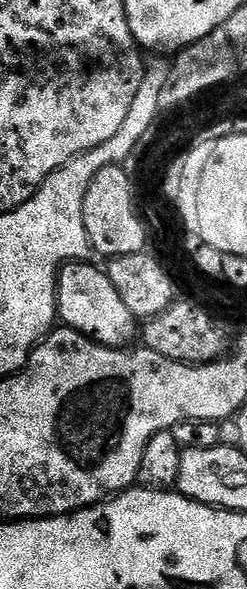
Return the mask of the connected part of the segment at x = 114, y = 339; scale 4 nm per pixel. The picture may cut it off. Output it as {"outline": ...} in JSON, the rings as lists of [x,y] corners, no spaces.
{"outline":[[[69,262],[61,268],[56,277],[56,311],[63,327],[81,332],[107,348],[127,349],[131,345],[128,343],[138,336],[137,317],[126,310],[126,302],[122,302],[122,294],[114,290],[107,271],[103,267],[95,268],[92,262]]]}

